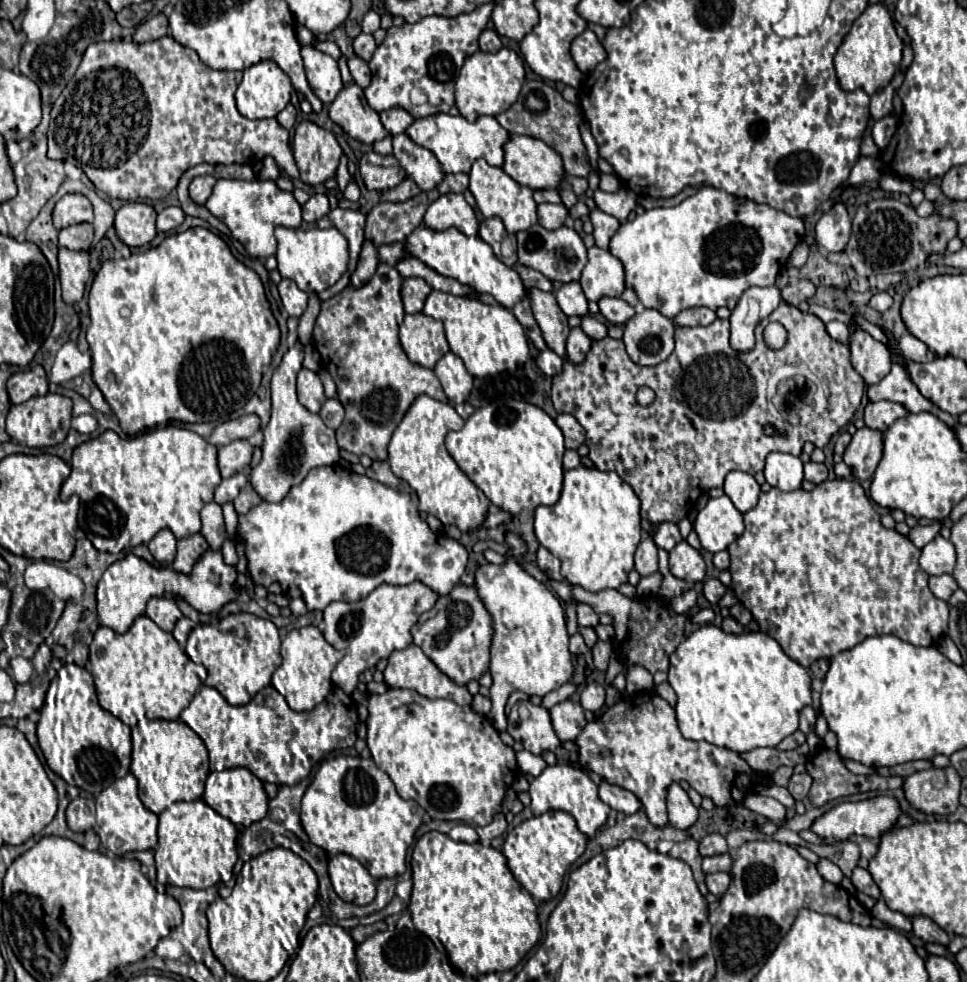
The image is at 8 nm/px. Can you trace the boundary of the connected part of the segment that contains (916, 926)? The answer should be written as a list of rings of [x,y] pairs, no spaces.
[[[913,917],[913,933],[917,937],[921,937],[925,943],[939,943],[939,945],[947,945],[949,943],[949,935],[937,927],[929,917]]]

